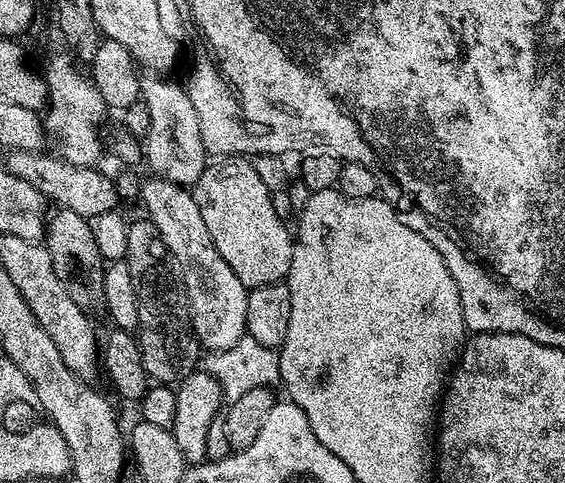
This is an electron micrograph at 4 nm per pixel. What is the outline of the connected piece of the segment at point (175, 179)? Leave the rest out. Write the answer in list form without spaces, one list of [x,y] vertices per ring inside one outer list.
[[[147,74],[139,81],[141,103],[149,110],[149,134],[143,138],[144,161],[154,177],[183,187],[192,187],[207,165],[207,151],[201,138],[197,110],[186,87],[173,84],[159,74]]]

